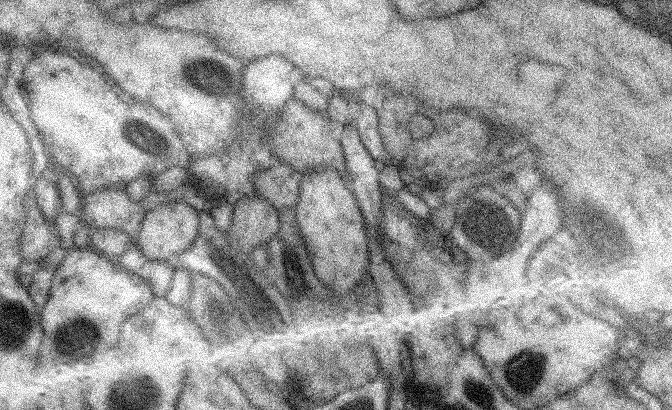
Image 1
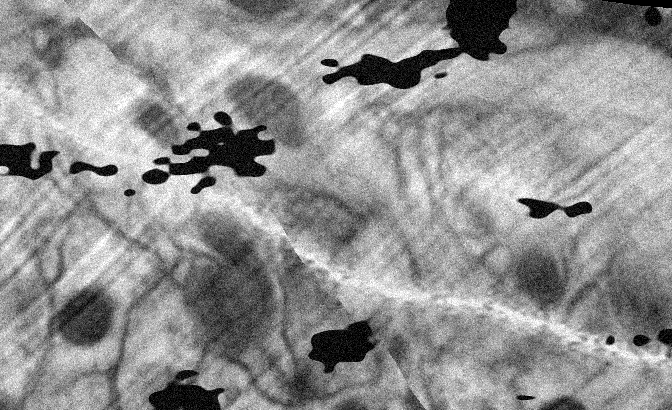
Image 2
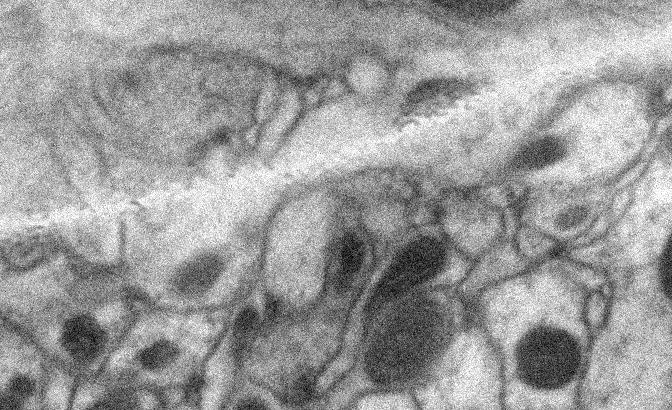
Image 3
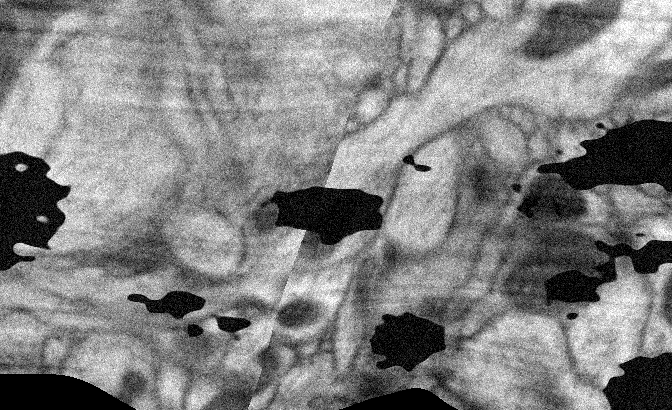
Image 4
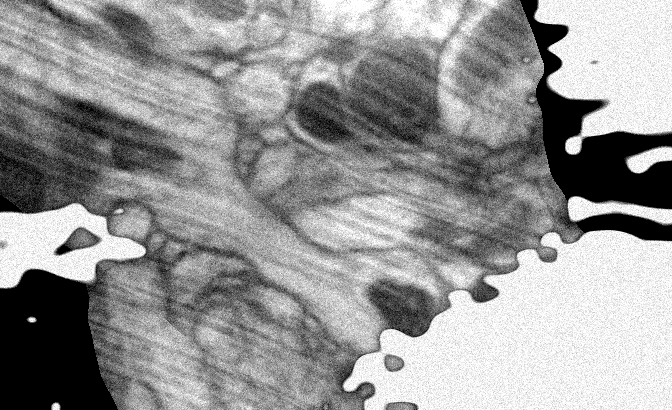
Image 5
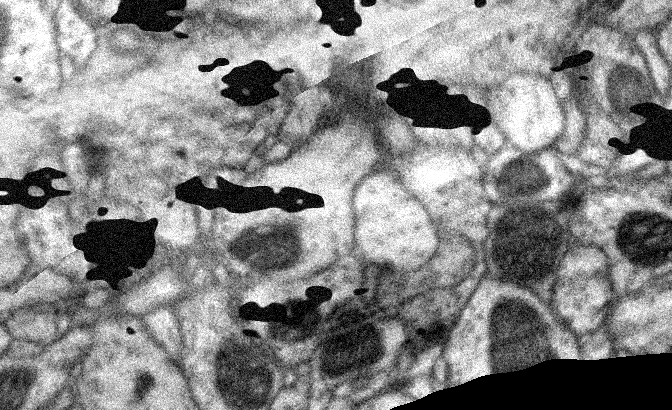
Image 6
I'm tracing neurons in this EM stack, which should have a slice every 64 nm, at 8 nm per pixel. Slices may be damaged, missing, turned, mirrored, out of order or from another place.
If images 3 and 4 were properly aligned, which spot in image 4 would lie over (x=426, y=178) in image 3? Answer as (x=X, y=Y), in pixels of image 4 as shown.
(x=540, y=109)

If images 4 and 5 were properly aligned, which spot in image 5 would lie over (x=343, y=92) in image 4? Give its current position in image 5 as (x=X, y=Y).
(x=237, y=338)

